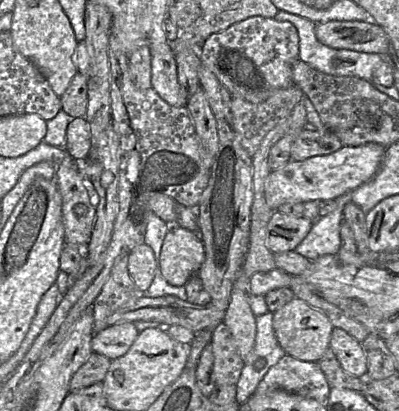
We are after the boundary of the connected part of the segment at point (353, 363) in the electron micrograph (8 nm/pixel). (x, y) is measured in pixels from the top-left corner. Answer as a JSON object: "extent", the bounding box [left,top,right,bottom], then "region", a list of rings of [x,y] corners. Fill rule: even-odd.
{"extent":[330,327,367,379],"region":[[[334,327],[330,339],[330,349],[344,371],[360,379],[366,378],[367,360],[360,342],[346,331]]]}

